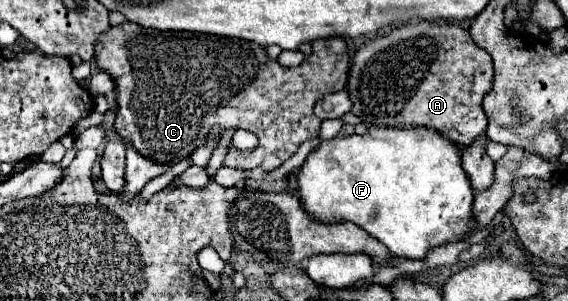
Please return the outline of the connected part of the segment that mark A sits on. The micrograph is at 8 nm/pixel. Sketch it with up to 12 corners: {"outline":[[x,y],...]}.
{"outline":[[458,25],[356,47],[352,113],[486,133],[492,59]]}

